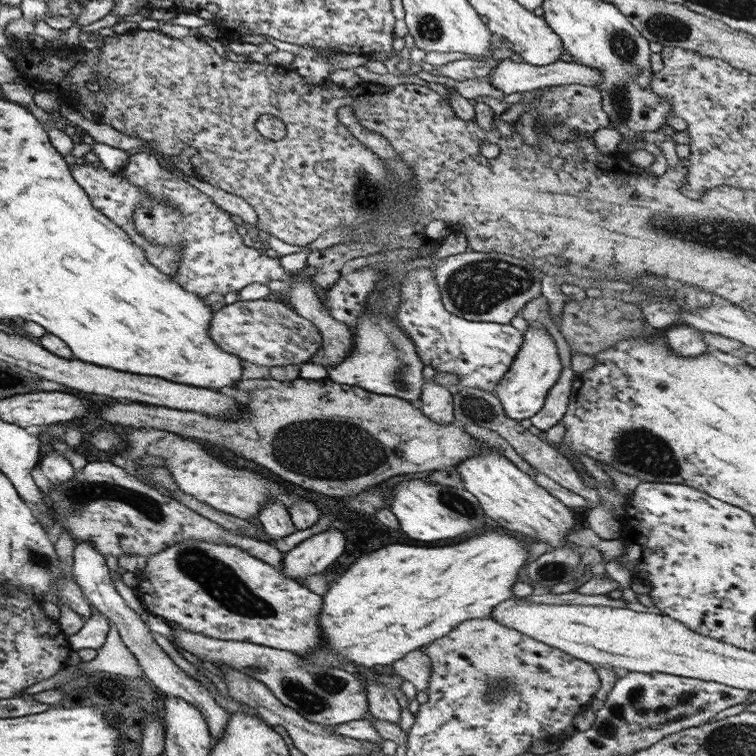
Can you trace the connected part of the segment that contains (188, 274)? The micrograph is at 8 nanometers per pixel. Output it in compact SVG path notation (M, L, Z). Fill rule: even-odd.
M141 151L129 157L128 166L118 173L150 195L136 208L134 227L152 244L182 247L182 258L173 278L184 290L206 299L210 293L225 296L228 292L240 292L254 282L267 285L272 280L290 280L291 274L284 270L279 259L244 244L230 212L217 206L210 196L168 172L152 153Z

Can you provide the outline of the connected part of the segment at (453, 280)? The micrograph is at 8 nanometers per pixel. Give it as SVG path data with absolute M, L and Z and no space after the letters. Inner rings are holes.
M466 250L464 253L447 256L434 267L434 280L438 284L440 300L444 309L463 321L496 322L510 321L524 309L528 302L541 295L541 280L545 274L537 263L498 253L482 253Z

